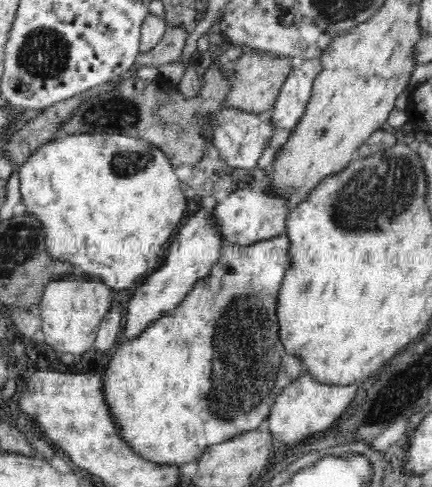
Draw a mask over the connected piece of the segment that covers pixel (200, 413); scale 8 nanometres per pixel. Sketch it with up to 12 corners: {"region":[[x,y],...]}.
{"region":[[291,238],[225,243],[105,368],[123,439],[183,465],[305,370]]}

